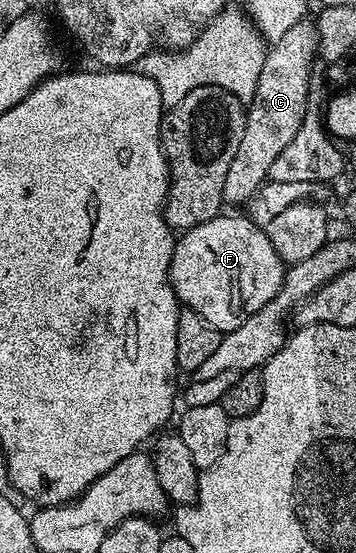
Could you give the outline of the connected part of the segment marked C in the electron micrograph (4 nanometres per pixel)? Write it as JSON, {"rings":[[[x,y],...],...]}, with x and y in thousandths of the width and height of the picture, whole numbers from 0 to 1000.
{"rings":[[[854,34],[809,56],[778,74],[756,80],[744,98],[744,112],[733,119],[733,141],[722,141],[722,163],[716,179],[702,183],[691,197],[694,226],[677,242],[677,257],[666,257],[666,278],[654,293],[643,293],[643,315],[632,315],[632,336],[626,338],[629,371],[683,369],[694,360],[713,356],[736,333],[750,331],[767,293],[778,293],[778,278],[834,250],[834,235],[846,235],[851,215],[868,193],[862,165],[874,159],[874,114],[890,108],[890,74],[885,69],[885,47],[871,34]]]}

